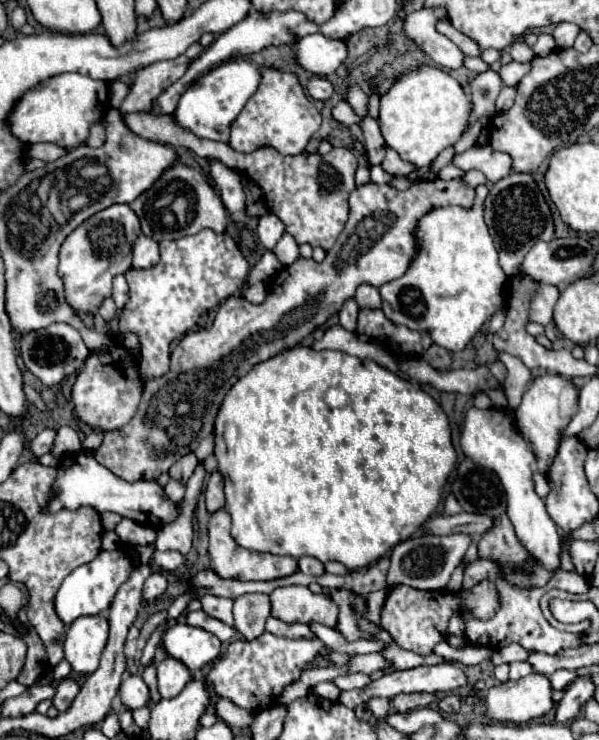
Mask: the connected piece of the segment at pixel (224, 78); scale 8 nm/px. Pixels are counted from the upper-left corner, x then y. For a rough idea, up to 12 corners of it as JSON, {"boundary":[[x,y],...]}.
{"boundary":[[226,61],[180,97],[174,117],[226,143],[260,67]]}

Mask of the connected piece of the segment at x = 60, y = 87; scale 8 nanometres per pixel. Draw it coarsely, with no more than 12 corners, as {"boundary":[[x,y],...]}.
{"boundary":[[62,73],[30,89],[8,117],[26,145],[86,143],[110,85]]}

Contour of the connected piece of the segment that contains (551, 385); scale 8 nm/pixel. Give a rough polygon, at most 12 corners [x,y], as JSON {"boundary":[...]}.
{"boundary":[[536,377],[516,409],[518,429],[546,475],[578,411],[578,387]]}

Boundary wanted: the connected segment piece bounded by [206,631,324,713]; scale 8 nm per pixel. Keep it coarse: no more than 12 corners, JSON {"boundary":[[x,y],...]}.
{"boundary":[[238,639],[206,681],[254,713],[318,657],[322,641]]}

